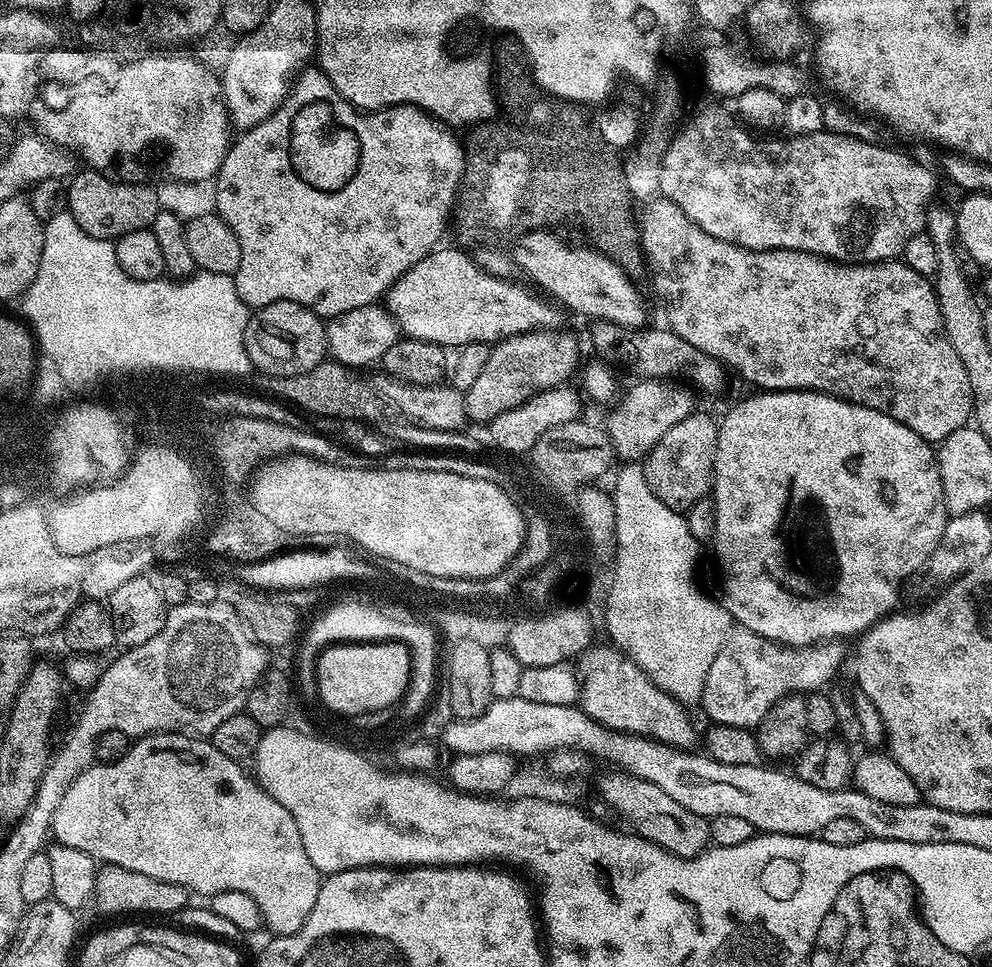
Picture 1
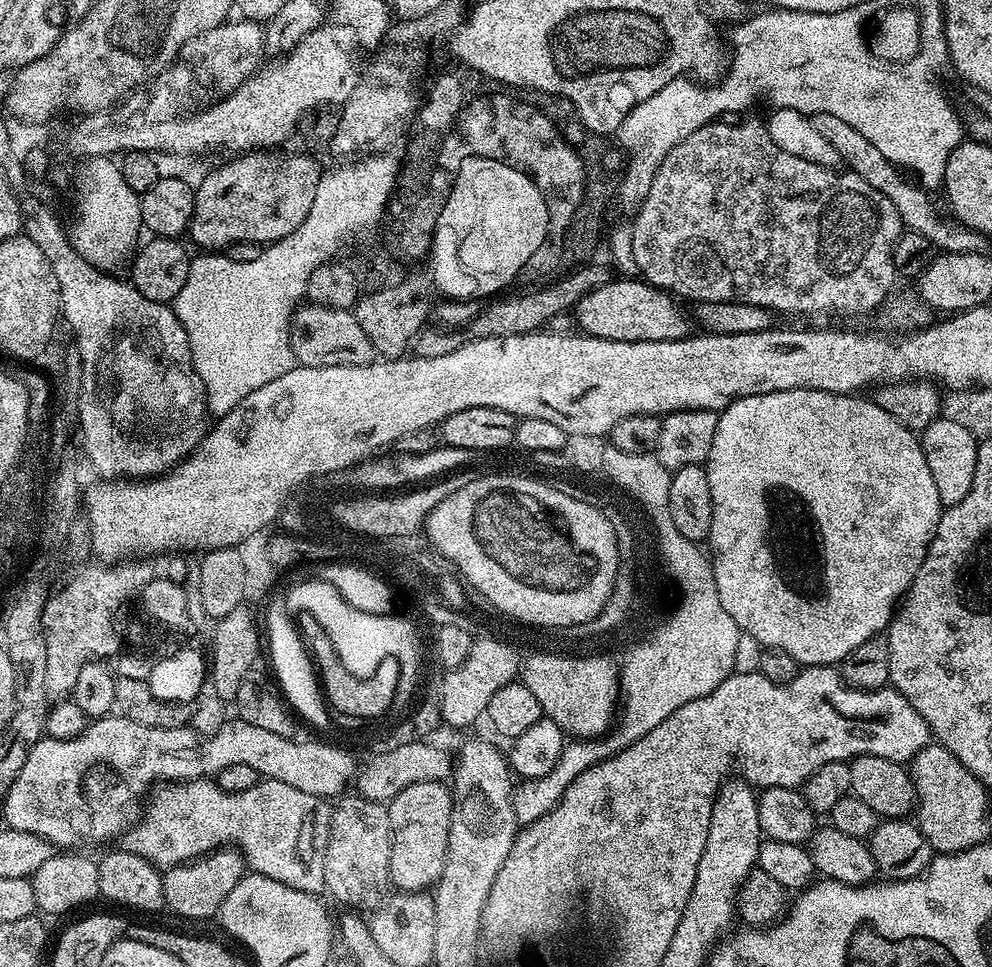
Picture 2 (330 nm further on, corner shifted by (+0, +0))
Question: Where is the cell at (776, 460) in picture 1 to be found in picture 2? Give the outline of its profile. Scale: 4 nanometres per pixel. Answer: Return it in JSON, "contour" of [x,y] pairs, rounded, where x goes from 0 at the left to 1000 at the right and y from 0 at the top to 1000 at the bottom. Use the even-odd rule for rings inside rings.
{"contour":[[[805,401],[804,403],[788,403],[787,405],[777,405],[776,407],[760,407],[747,414],[742,414],[734,419],[724,429],[724,441],[720,449],[718,464],[712,477],[714,493],[716,494],[716,511],[718,512],[718,547],[714,553],[716,566],[716,578],[720,589],[720,602],[724,606],[724,618],[728,618],[728,627],[732,627],[732,633],[736,639],[751,655],[754,654],[769,669],[774,672],[791,674],[796,676],[807,689],[843,689],[846,688],[858,674],[865,672],[869,664],[873,664],[878,658],[886,658],[894,650],[899,643],[899,638],[904,632],[905,626],[910,622],[914,611],[918,608],[925,589],[935,572],[935,566],[940,559],[940,554],[944,551],[944,545],[948,539],[950,522],[946,515],[946,503],[942,503],[942,490],[938,490],[938,482],[933,482],[933,469],[929,465],[924,448],[918,447],[912,438],[905,436],[889,420],[883,417],[882,413],[870,414],[867,407],[852,407],[850,405],[830,405],[829,403],[817,403],[816,401]]]}

